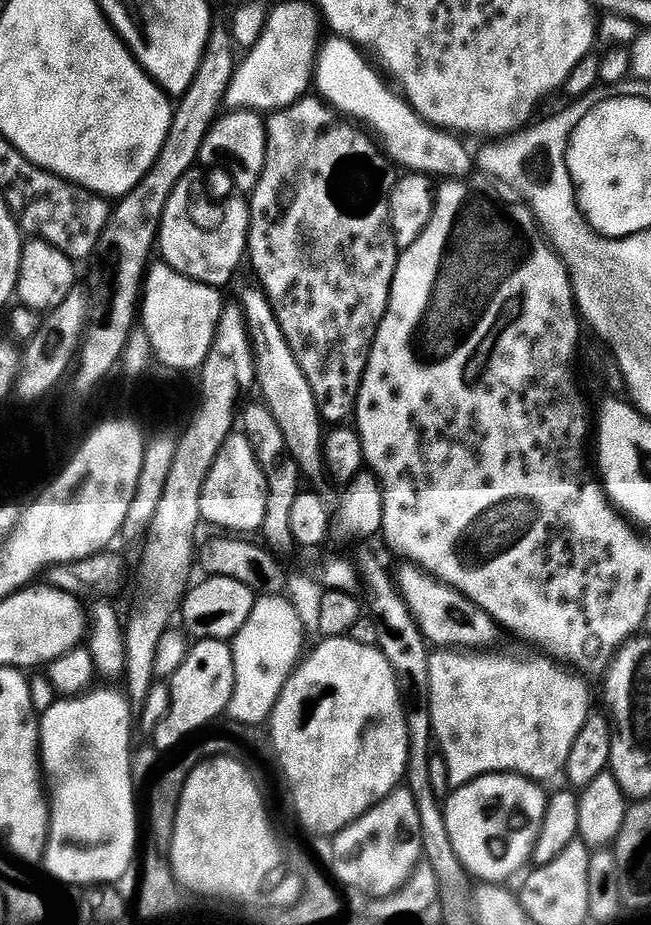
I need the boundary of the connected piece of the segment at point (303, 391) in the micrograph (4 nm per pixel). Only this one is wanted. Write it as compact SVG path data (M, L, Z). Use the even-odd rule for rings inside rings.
M256 286L246 289L238 304L244 313L244 320L248 323L248 339L252 342L252 351L256 357L255 383L260 384L260 392L264 395L263 403L281 427L287 455L295 460L307 479L309 476L312 480L320 480L324 476L326 424L320 419L310 382L306 382L282 334L282 326L278 326L278 318L263 291Z

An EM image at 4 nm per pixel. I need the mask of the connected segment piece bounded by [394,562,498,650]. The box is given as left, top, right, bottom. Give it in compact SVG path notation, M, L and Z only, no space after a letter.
M404 562L400 569L397 567L394 579L429 645L439 646L444 650L472 650L477 646L491 645L488 643L498 633L496 621L462 592L437 580L413 562Z

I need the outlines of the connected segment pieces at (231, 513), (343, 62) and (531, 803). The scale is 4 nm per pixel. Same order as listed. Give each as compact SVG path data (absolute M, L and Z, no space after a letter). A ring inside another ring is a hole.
M233 434L222 446L204 483L200 515L205 521L229 528L232 534L259 533L266 522L268 484L264 470L255 457L250 442L243 434Z
M331 39L326 41L324 45L322 43L319 45L316 57L314 84L317 89L320 87L321 93L319 92L319 95L337 113L343 114L353 121L361 122L360 120L372 119L376 123L377 130L384 135L385 141L383 140L383 143L385 145L388 143L393 148L393 152L390 152L393 161L399 162L399 160L406 159L408 148L414 147L419 140L436 152L442 151L444 139L446 139L445 133L433 128L431 124L427 124L412 109L407 99L401 98L399 95L392 96L391 90L380 81L381 73L379 71L376 73L364 61L365 53L351 40Z
M515 772L480 776L455 789L443 805L447 838L458 854L463 871L480 882L508 882L524 863L532 860L549 797L539 783Z

